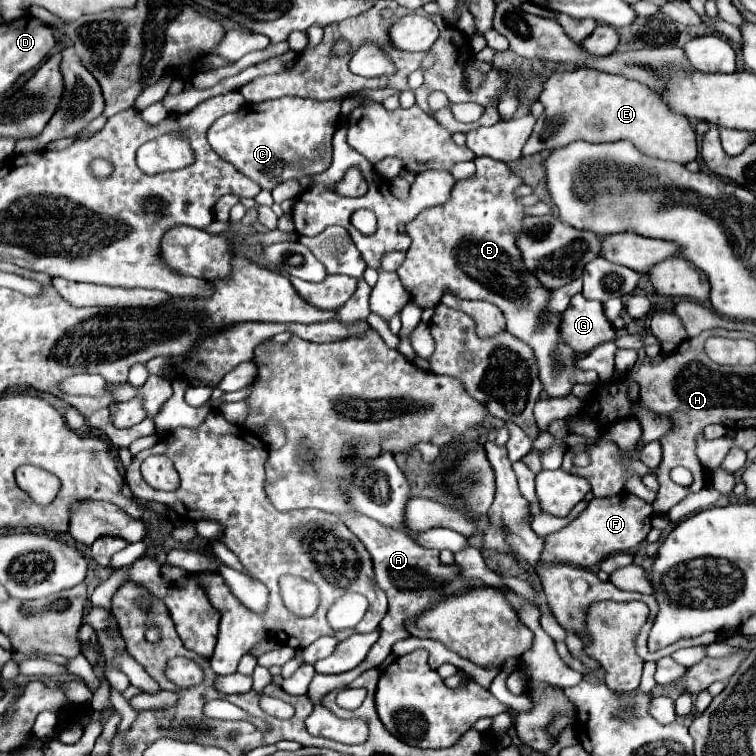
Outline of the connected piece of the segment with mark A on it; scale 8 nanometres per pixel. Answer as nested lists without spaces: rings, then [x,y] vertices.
[[[345,511],[345,513],[339,513],[337,515],[357,537],[359,541],[367,547],[367,551],[371,553],[371,559],[373,559],[373,567],[375,567],[375,579],[377,579],[377,585],[387,593],[387,599],[389,599],[389,611],[385,615],[385,619],[381,621],[381,637],[377,639],[377,643],[371,647],[367,659],[343,673],[343,675],[315,675],[311,685],[309,685],[309,691],[307,691],[307,697],[313,701],[313,705],[321,705],[321,699],[333,691],[333,689],[341,689],[341,687],[347,687],[355,677],[359,677],[363,671],[367,669],[373,669],[373,667],[379,667],[381,661],[391,653],[391,645],[399,639],[405,639],[409,633],[405,631],[405,621],[411,621],[415,619],[419,613],[423,613],[427,607],[431,607],[433,603],[437,603],[439,599],[447,597],[447,595],[453,595],[453,593],[459,593],[459,591],[465,591],[467,587],[481,587],[483,583],[481,581],[461,581],[455,573],[455,567],[445,567],[439,563],[439,551],[435,549],[423,549],[419,547],[405,531],[399,531],[399,529],[393,529],[393,527],[385,527],[381,523],[377,523],[375,519],[367,519],[363,515],[357,515],[353,511]]]

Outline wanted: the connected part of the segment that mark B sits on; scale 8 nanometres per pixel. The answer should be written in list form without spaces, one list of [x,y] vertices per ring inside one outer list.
[[[477,157],[477,171],[467,179],[457,179],[451,187],[451,197],[437,207],[423,209],[409,225],[407,235],[411,237],[411,247],[407,249],[403,265],[397,269],[397,275],[411,295],[411,301],[421,309],[431,309],[439,305],[443,291],[453,293],[459,299],[481,299],[497,305],[505,319],[507,331],[521,341],[529,343],[535,351],[539,365],[539,379],[549,397],[567,397],[571,387],[577,383],[595,383],[595,371],[579,371],[573,367],[575,353],[559,339],[559,315],[551,315],[549,325],[541,325],[545,319],[545,305],[549,299],[549,291],[539,287],[539,281],[523,267],[519,259],[519,251],[515,247],[515,231],[519,231],[519,223],[523,221],[523,205],[517,203],[513,191],[521,185],[521,179],[515,177],[509,167],[491,157]]]

